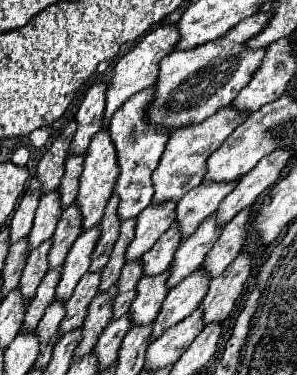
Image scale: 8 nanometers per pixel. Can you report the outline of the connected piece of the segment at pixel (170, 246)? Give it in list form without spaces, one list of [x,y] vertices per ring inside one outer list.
[[[173,223],[161,237],[159,241],[141,257],[141,265],[143,265],[143,277],[153,277],[159,275],[163,271],[167,271],[167,267],[173,261],[173,253],[177,251],[181,243],[181,235],[177,231],[177,225]]]

